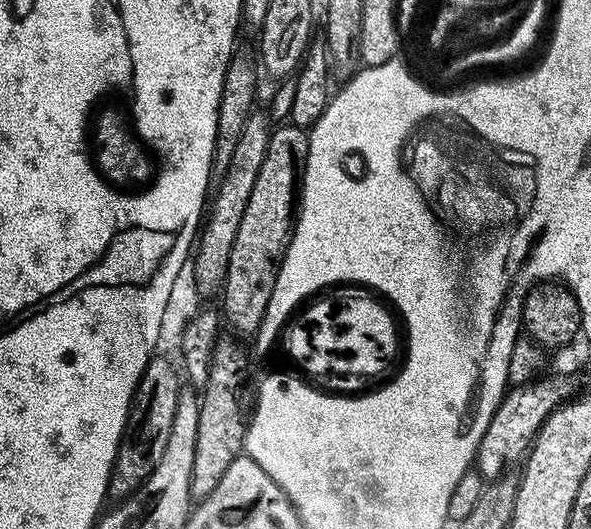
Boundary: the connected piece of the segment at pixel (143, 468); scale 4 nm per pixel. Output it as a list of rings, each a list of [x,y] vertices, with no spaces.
[[[160,356],[152,357],[146,370],[135,388],[131,408],[127,413],[126,426],[123,427],[122,438],[119,439],[118,454],[111,468],[108,495],[117,500],[127,499],[151,476],[158,462],[165,454],[166,443],[173,426],[176,414],[177,394],[181,387],[180,373],[174,369],[174,363]]]

